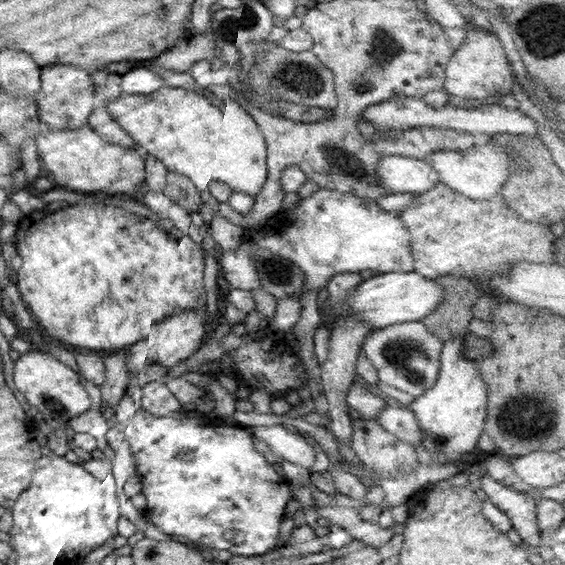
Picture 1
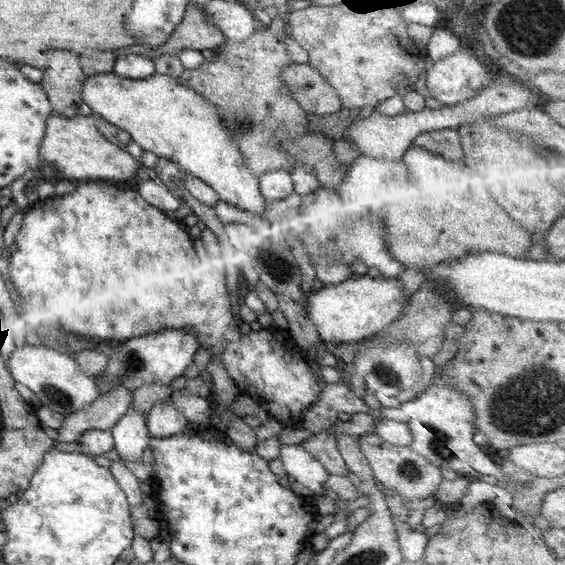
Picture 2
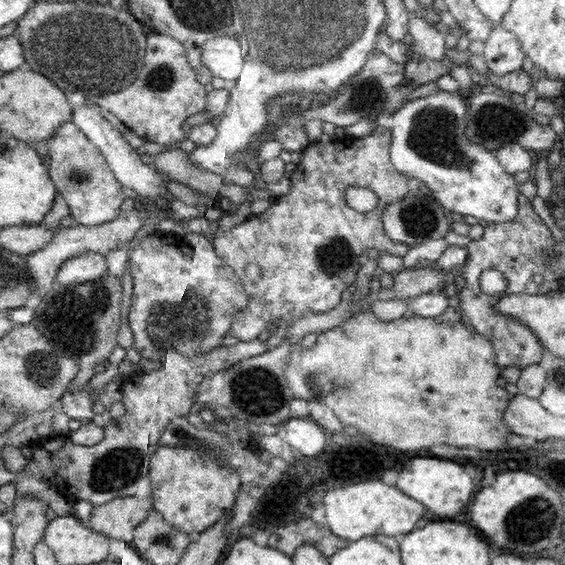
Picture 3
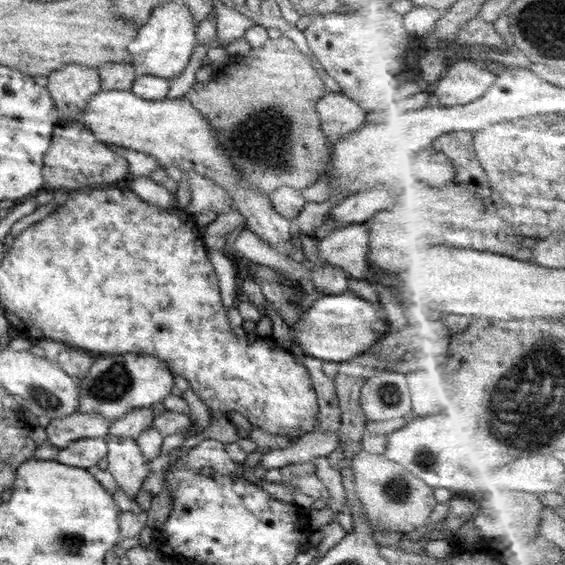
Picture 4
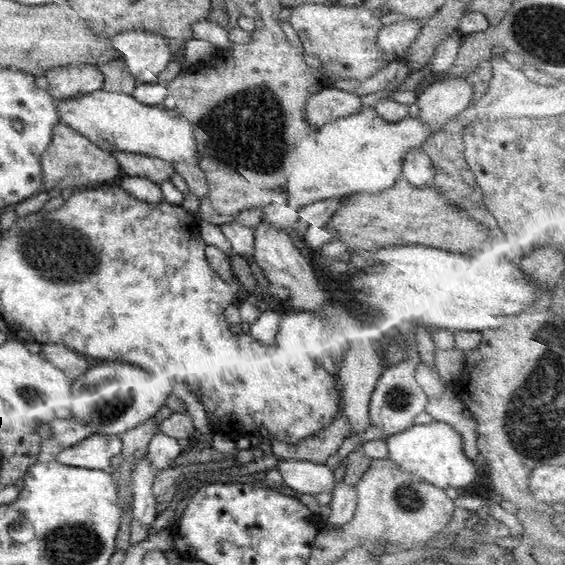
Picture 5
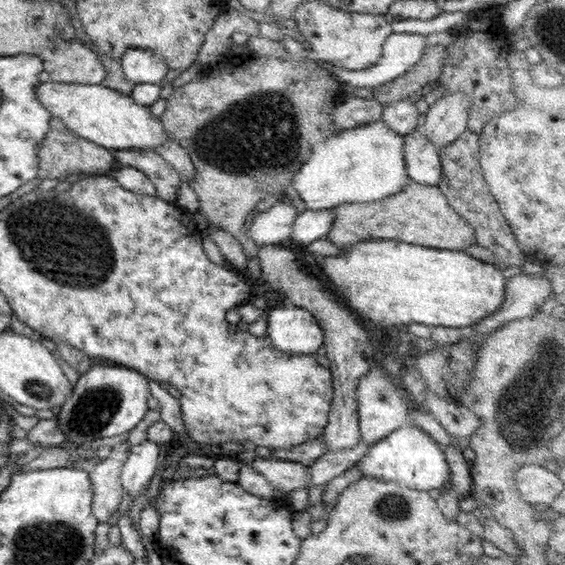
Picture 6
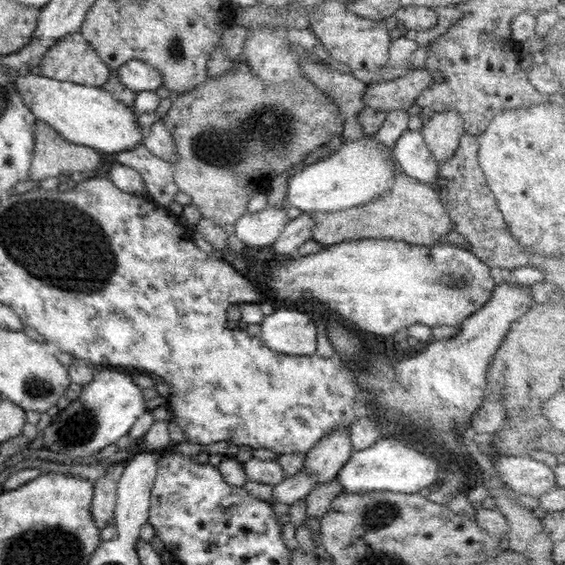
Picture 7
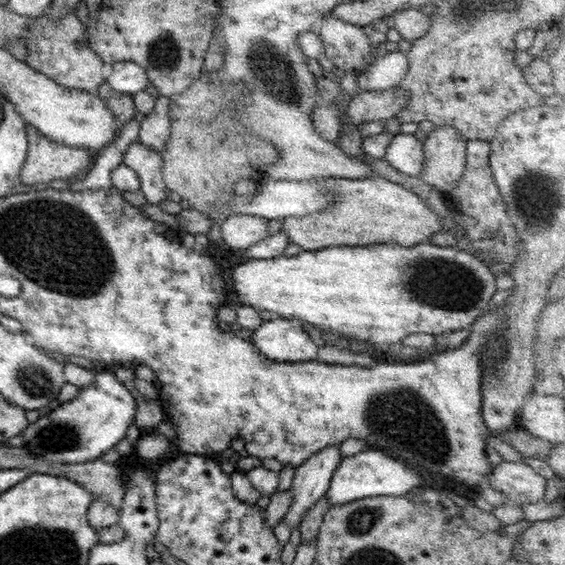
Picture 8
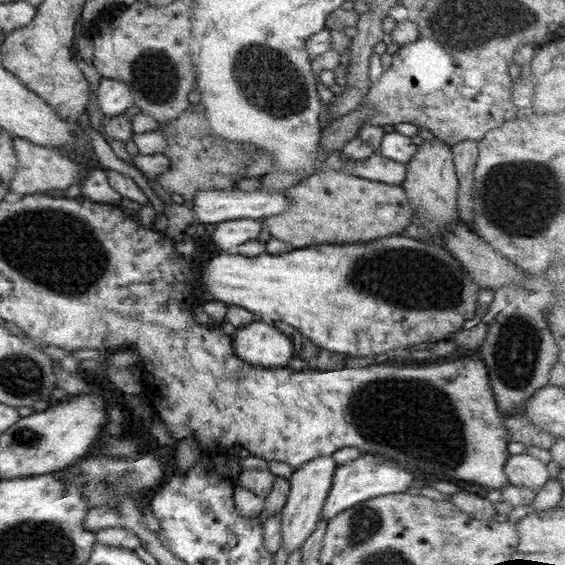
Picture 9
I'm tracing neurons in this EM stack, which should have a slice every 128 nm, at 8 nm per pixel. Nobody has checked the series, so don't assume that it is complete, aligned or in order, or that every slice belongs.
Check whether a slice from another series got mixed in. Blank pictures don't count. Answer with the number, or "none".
3

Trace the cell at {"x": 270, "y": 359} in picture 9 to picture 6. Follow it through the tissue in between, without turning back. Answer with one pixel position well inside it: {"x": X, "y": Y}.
{"x": 296, "y": 332}

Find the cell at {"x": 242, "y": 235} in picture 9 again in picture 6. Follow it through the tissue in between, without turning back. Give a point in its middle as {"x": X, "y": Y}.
{"x": 274, "y": 226}

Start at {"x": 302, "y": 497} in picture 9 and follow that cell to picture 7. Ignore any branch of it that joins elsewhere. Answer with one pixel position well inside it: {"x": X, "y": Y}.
{"x": 324, "y": 461}

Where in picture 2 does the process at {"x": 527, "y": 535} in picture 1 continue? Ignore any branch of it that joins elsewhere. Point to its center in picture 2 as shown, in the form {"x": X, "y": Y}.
{"x": 438, "y": 424}

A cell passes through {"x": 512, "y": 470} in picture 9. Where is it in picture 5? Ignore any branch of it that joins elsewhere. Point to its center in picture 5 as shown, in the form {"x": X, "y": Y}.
{"x": 549, "y": 485}

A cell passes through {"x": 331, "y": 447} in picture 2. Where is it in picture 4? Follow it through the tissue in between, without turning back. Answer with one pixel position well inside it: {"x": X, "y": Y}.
{"x": 331, "y": 477}

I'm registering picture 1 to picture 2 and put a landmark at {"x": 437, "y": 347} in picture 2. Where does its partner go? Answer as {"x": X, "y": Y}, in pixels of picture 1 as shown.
{"x": 448, "y": 343}

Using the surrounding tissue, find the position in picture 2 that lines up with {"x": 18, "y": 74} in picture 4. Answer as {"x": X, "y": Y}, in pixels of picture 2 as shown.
{"x": 13, "y": 68}

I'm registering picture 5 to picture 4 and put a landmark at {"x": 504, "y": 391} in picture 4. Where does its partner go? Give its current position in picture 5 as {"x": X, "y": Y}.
{"x": 519, "y": 401}

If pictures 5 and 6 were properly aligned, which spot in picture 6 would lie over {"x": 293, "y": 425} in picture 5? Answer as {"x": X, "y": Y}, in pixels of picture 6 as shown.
{"x": 279, "y": 421}

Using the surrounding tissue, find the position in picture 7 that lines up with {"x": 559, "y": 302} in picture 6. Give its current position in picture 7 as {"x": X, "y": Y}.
{"x": 558, "y": 298}

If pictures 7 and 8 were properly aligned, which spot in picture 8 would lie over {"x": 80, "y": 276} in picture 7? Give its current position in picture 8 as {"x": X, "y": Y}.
{"x": 77, "y": 277}

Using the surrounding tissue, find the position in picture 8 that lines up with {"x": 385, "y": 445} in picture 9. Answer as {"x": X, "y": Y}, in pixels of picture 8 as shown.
{"x": 379, "y": 446}

